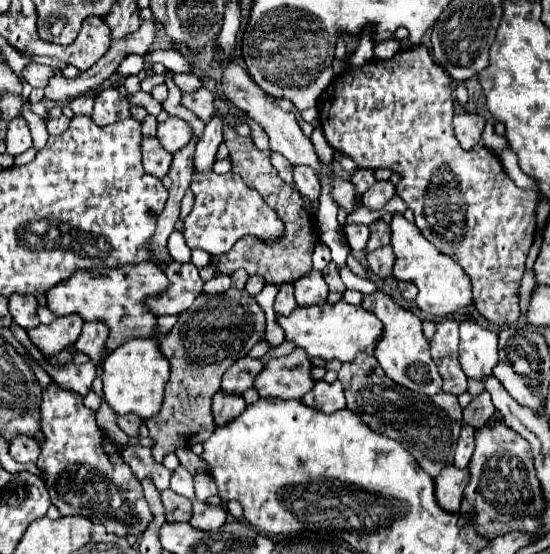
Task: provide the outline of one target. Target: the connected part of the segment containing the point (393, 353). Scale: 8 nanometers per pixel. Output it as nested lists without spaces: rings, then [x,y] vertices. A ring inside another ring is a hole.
[[[381,290],[365,296],[363,308],[373,312],[383,322],[383,336],[377,342],[375,358],[379,360],[385,374],[393,382],[397,382],[399,386],[405,386],[413,392],[421,392],[421,394],[427,394],[427,396],[437,394],[441,390],[443,380],[441,380],[441,376],[437,372],[437,366],[431,358],[429,342],[427,342],[427,338],[423,336],[423,330],[421,330],[421,320],[413,312],[407,312],[401,306],[397,306],[397,302]]]

